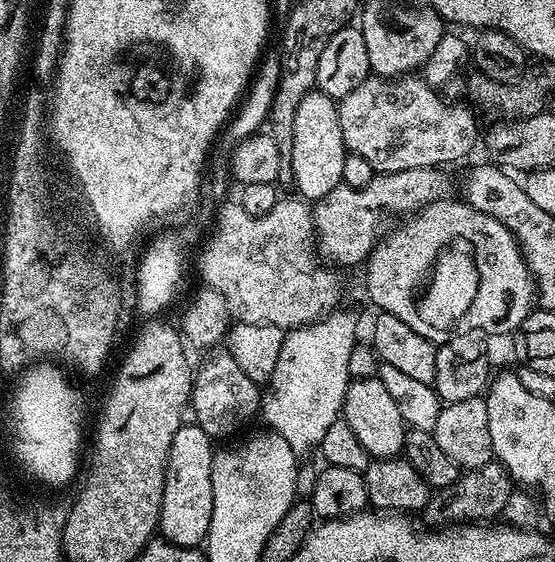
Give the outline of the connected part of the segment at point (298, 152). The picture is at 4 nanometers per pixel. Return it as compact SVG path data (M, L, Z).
M319 92L306 93L294 112L292 141L292 178L301 199L319 200L341 185L346 155L337 103Z

